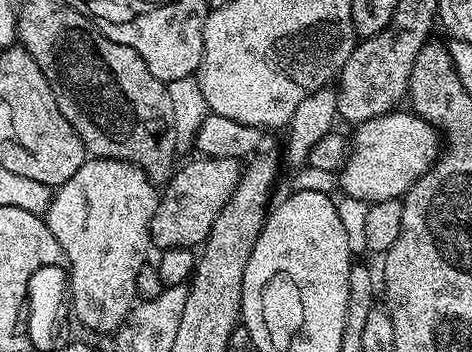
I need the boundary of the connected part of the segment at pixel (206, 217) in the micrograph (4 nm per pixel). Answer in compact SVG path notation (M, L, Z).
M197 156L195 160L186 162L184 166L181 164L173 172L172 178L168 181L167 185L163 186L162 192L159 194L156 210L150 223L150 241L155 248L157 245L157 250L195 250L197 247L203 246L214 227L214 219L218 219L222 207L226 207L226 202L229 201L230 195L234 195L234 187L238 187L238 179L242 172L240 161L226 159L225 157L201 156Z

